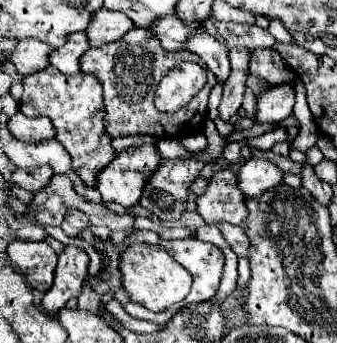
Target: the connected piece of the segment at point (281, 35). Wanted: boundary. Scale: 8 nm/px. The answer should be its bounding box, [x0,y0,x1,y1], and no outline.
[269,19,293,43]

